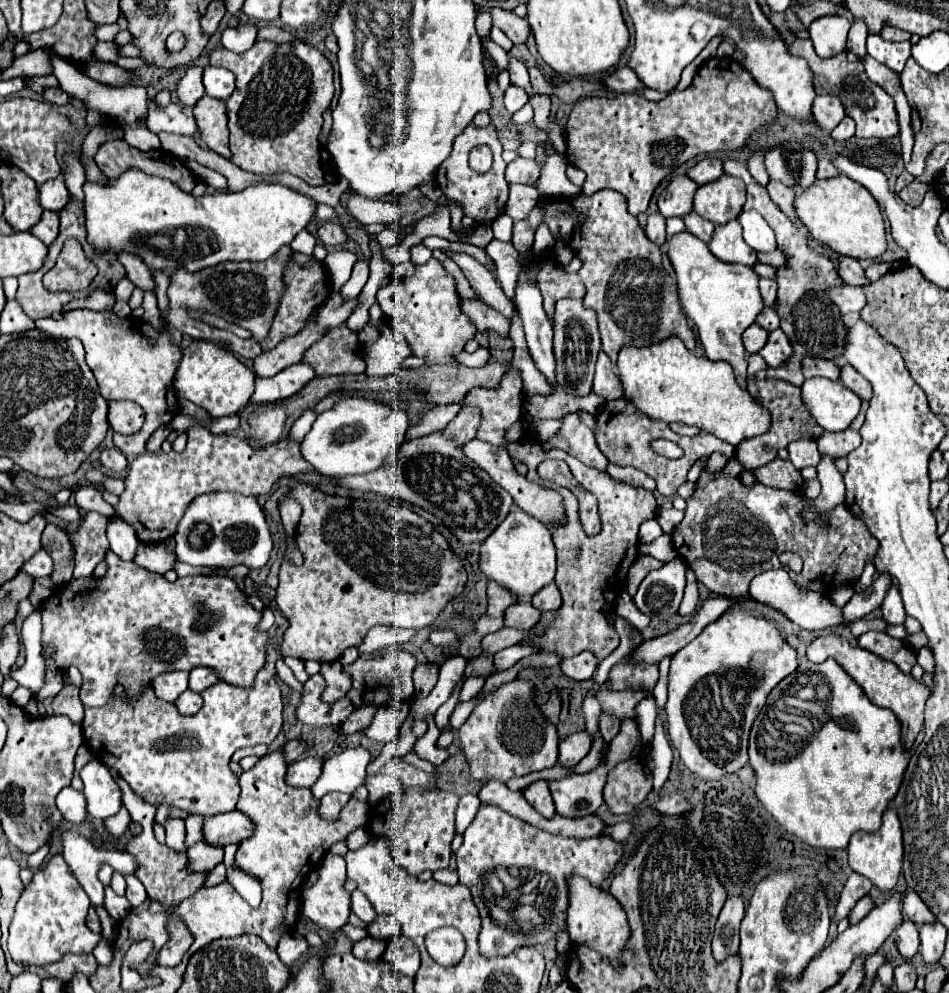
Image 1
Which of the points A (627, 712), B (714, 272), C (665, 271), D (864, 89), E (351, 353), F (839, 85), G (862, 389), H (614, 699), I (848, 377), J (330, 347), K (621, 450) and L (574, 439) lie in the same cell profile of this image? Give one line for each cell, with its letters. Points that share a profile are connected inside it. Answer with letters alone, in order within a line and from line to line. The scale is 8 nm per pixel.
A H
B
C
D F
E J
G I
K
L

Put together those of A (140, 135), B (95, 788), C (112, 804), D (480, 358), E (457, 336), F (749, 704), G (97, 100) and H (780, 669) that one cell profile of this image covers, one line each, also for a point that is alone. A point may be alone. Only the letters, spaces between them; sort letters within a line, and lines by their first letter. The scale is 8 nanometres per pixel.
A G
B C
D
E
F H

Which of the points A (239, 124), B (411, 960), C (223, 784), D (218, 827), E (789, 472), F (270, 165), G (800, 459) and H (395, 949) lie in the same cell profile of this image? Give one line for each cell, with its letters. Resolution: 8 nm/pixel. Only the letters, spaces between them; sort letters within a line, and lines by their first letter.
A F
B H
C
D
E
G

